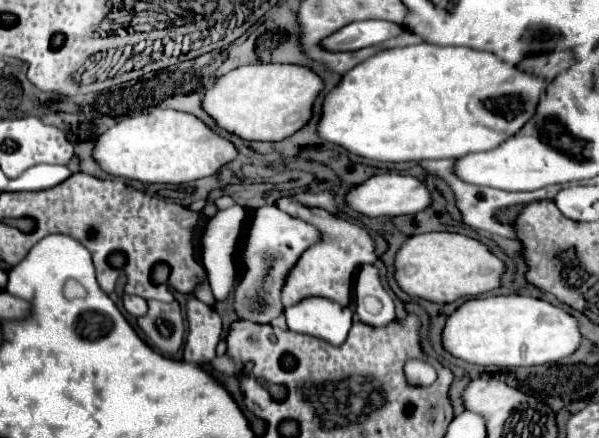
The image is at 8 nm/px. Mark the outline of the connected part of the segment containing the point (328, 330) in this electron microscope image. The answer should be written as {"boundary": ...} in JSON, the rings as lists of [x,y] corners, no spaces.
{"boundary":[[[318,296],[300,300],[285,308],[283,314],[292,332],[324,338],[334,346],[340,346],[346,340],[352,326],[352,310],[348,306]]]}

